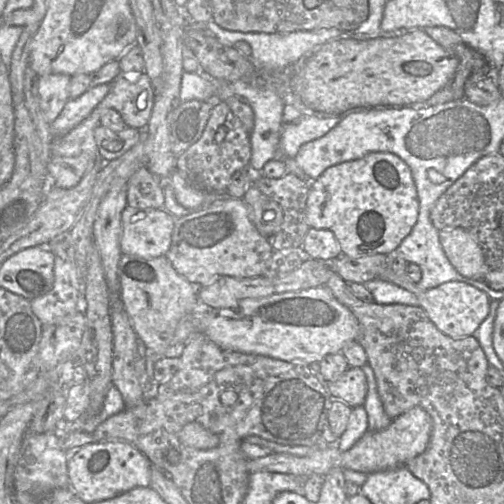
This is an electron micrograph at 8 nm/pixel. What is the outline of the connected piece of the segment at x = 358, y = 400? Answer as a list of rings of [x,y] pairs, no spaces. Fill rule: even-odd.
[[[360,367],[348,369],[335,381],[326,383],[333,399],[340,399],[351,408],[362,406],[367,394],[367,380]]]

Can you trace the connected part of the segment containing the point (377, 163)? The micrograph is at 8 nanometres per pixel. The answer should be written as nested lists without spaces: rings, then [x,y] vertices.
[[[372,152],[360,159],[331,166],[327,168],[317,179],[310,181],[305,216],[306,222],[310,228],[328,229],[333,232],[341,247],[342,255],[351,258],[361,258],[375,254],[388,255],[397,249],[403,239],[409,235],[418,220],[419,200],[411,171],[408,165],[400,157],[389,152]]]

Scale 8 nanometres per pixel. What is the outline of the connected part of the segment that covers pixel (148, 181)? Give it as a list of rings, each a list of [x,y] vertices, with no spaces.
[[[146,167],[138,169],[126,182],[127,206],[161,209],[164,206],[163,184]]]

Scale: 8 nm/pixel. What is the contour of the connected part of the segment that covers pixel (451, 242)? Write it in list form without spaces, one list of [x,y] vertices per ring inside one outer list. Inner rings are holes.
[[[463,228],[442,230],[439,241],[449,262],[462,276],[482,281],[488,272],[476,237]]]

